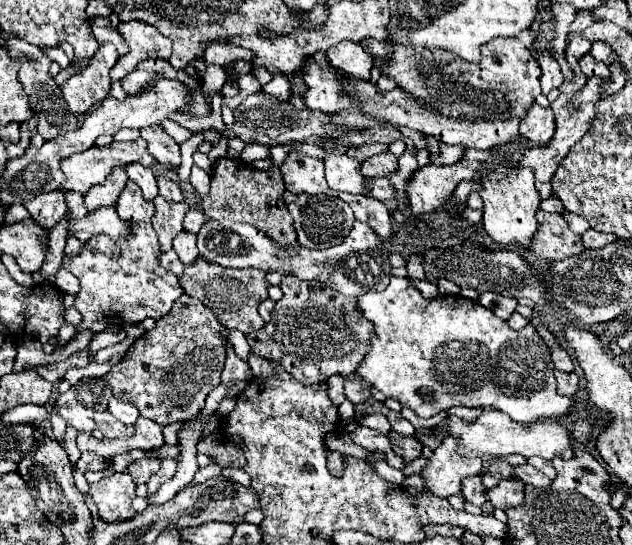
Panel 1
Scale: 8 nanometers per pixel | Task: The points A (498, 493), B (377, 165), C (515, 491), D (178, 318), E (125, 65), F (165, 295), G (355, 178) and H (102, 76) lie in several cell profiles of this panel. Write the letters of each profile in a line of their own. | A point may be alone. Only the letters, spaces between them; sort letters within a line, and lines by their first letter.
A C
B
D
E
F
G
H

